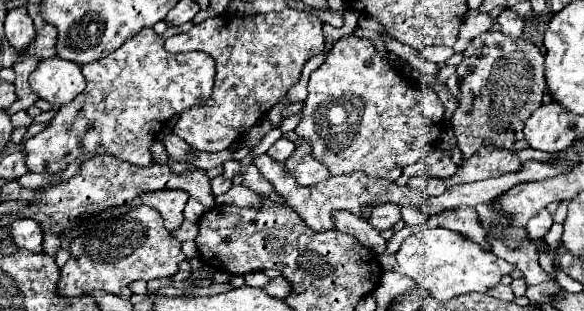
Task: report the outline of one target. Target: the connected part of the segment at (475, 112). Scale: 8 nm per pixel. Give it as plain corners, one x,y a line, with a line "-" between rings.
489,31
475,37
463,51
463,61
447,81
449,93
457,101
451,125
463,157
479,147
523,149
523,121
541,105
547,91
543,79
543,53
531,37
517,41
489,41

